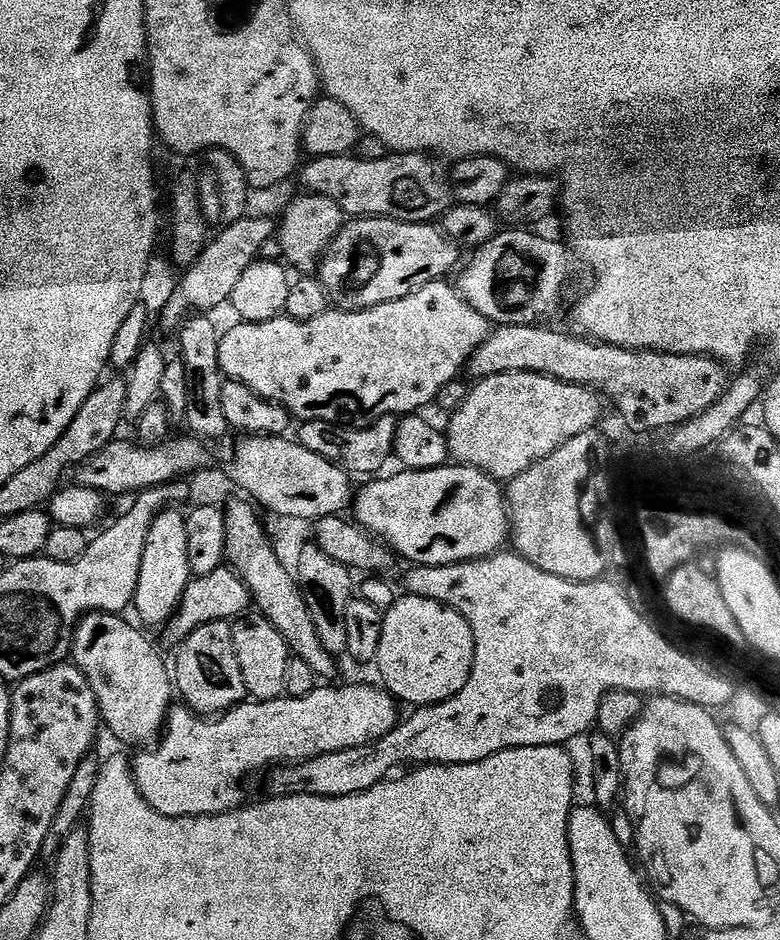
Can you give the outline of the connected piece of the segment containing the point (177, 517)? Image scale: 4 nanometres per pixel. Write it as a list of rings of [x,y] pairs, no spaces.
[[[165,510],[159,512],[150,526],[150,534],[146,534],[146,550],[142,550],[142,570],[138,574],[138,586],[134,609],[140,615],[141,625],[159,629],[176,615],[176,607],[182,602],[182,594],[186,590],[189,580],[193,579],[190,570],[190,560],[186,558],[186,516],[180,510]]]

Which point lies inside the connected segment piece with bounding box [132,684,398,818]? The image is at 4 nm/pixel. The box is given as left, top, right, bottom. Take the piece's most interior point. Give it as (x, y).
(196, 769)

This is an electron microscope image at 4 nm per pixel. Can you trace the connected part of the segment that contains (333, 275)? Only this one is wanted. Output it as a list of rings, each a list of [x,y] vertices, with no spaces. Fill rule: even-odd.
[[[356,218],[345,223],[340,233],[332,240],[332,245],[320,257],[318,279],[328,292],[329,301],[339,311],[361,312],[382,302],[406,298],[406,294],[430,282],[451,277],[461,263],[460,256],[461,249],[457,248],[451,238],[444,235],[435,223],[407,224],[383,218]]]

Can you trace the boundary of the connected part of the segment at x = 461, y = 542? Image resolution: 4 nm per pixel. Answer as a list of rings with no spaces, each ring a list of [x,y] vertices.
[[[445,466],[421,472],[400,470],[397,473],[397,476],[384,474],[369,479],[365,483],[368,485],[355,493],[354,520],[369,536],[375,536],[381,544],[391,548],[399,559],[401,556],[409,560],[407,563],[412,566],[433,568],[467,560],[483,560],[497,555],[505,547],[510,536],[506,492],[491,476],[463,466]]]

